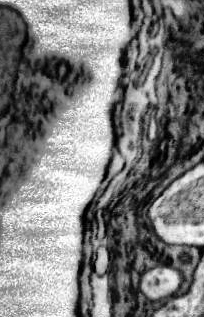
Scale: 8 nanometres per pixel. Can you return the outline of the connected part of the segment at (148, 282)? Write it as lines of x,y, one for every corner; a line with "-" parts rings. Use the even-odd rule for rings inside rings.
161,265
145,271
139,279
137,291
145,295
149,301
163,301
179,291
181,273
177,273
171,265

